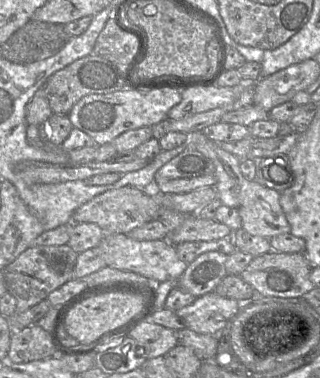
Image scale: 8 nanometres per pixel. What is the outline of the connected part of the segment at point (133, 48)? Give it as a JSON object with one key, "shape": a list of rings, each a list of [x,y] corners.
{"shape":[[[110,18],[100,32],[93,54],[112,62],[121,73],[131,70],[143,49],[142,41],[125,32],[116,20]]]}

